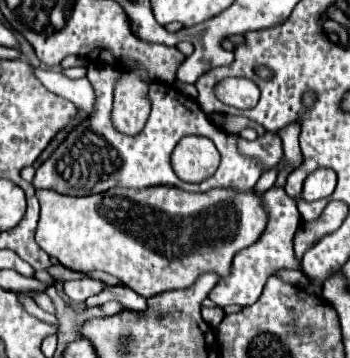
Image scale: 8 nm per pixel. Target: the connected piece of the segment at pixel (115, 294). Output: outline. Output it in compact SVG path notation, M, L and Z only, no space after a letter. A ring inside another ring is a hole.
M124 284L108 286L108 288L104 288L99 294L89 297L85 301L86 309L101 306L106 302L110 302L110 300L122 304L128 310L136 310L136 312L146 310L146 298L144 296L138 296L132 288L126 288Z

